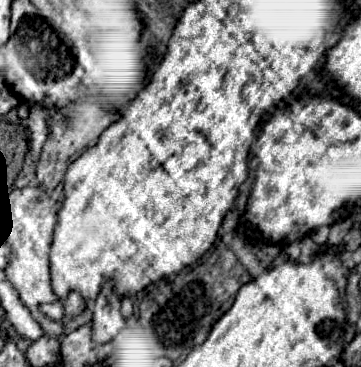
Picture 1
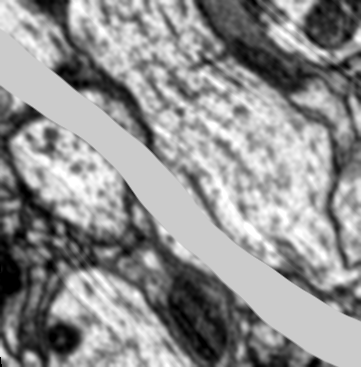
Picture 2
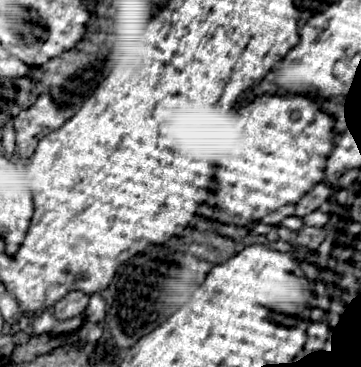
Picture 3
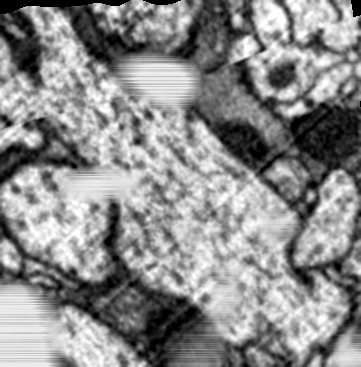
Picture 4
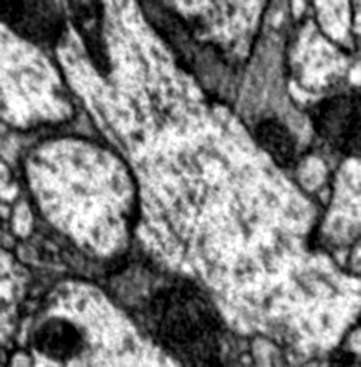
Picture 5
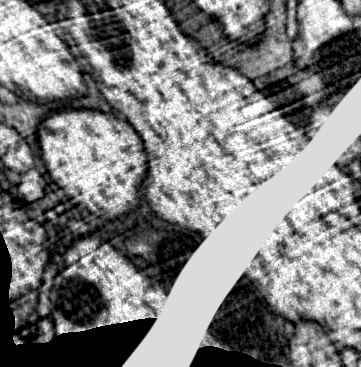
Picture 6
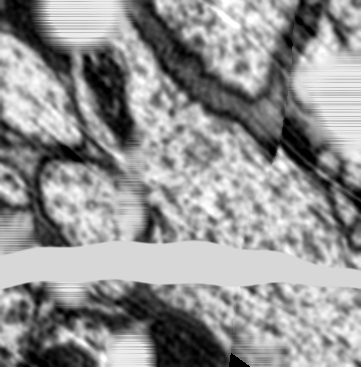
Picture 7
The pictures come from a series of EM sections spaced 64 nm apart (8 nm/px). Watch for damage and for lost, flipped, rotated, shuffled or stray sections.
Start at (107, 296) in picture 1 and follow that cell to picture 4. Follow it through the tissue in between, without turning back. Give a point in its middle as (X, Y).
(260, 361)

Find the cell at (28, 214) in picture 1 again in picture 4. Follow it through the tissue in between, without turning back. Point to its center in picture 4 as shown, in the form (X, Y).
(325, 239)

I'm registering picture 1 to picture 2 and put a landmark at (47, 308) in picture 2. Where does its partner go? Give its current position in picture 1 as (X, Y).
(335, 303)

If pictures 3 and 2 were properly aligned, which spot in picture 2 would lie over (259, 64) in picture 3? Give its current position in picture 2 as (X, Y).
(106, 63)

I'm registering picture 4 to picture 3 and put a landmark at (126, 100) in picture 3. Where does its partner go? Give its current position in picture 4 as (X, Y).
(190, 149)

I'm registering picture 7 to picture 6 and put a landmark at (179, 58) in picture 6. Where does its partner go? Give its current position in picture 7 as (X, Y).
(168, 99)

